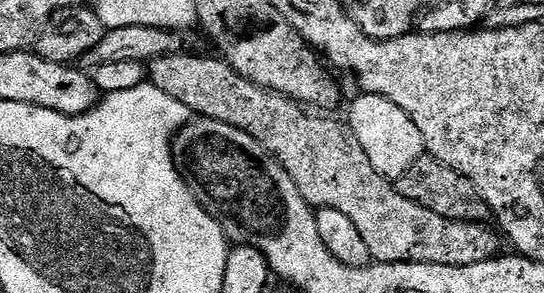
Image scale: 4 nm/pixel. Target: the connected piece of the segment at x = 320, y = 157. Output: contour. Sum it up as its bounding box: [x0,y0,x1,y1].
[150,52,501,266]

